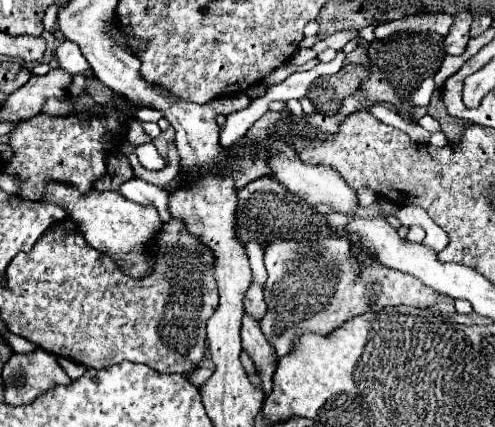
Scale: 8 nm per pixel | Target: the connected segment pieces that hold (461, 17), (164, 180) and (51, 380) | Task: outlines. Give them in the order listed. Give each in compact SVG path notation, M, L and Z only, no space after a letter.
M460 12L458 16L454 16L454 22L450 26L450 32L444 38L444 50L446 54L462 54L470 36L470 26L472 26L474 14L472 12Z
M174 142L169 144L169 164L161 171L146 170L139 162L134 153L127 155L134 172L134 176L140 178L148 183L155 185L158 188L164 189L164 186L170 182L177 174L180 168L179 156Z
M36 350L32 354L12 354L2 370L4 400L10 406L24 406L58 384L72 380L58 366L54 354Z

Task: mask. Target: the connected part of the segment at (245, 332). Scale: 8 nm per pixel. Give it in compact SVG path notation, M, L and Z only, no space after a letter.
M244 316L244 322L242 322L242 350L250 356L250 360L258 368L264 394L268 396L272 390L272 379L277 364L276 352L264 338L258 322L248 316Z

